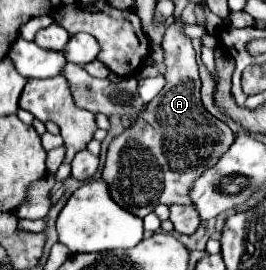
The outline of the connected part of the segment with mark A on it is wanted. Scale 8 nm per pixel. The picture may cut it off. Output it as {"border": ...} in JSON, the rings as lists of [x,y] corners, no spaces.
{"border":[[[168,24],[162,50],[166,86],[144,106],[140,118],[110,142],[102,170],[112,200],[140,218],[154,212],[158,204],[192,204],[188,194],[194,180],[212,168],[234,142],[234,132],[228,124],[214,118],[200,100],[202,84],[192,42],[182,34],[178,24]]]}

